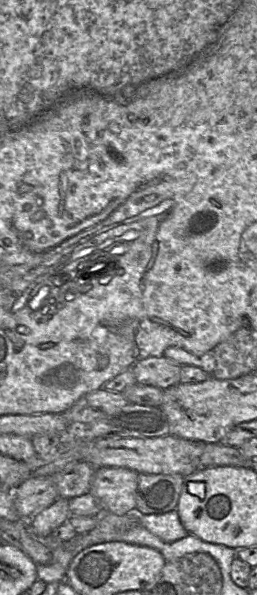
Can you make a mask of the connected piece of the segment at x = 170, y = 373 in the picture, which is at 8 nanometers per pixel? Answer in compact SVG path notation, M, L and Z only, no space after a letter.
M163 356L148 357L132 366L136 384L167 389L180 383L182 365Z

